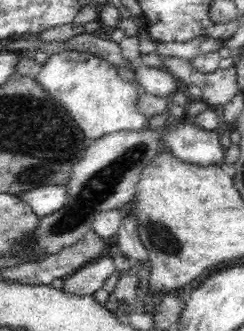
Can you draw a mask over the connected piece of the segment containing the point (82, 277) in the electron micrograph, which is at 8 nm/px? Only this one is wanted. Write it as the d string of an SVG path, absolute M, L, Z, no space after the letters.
M104 253L104 255L69 275L64 282L63 290L74 295L93 296L98 289L102 289L106 280L117 271L112 254Z

